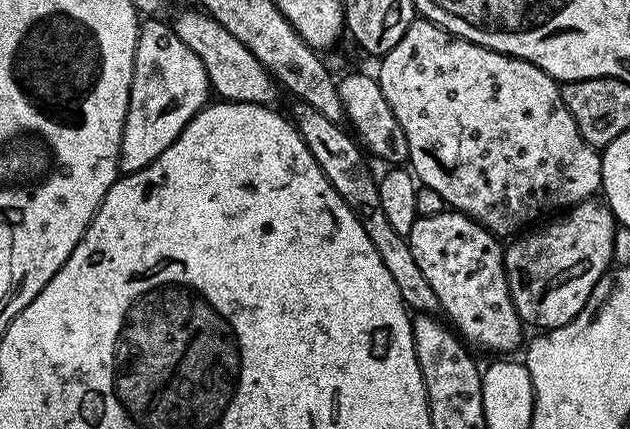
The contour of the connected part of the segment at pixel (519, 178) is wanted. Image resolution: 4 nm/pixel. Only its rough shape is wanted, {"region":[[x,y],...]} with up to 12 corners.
{"region":[[424,18],[375,79],[407,164],[512,237],[598,195],[539,66]]}

